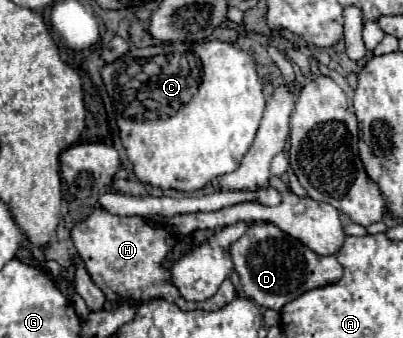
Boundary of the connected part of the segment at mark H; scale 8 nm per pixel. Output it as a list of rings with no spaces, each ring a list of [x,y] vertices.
[[[96,208],[84,222],[78,222],[72,228],[72,240],[92,282],[96,282],[96,286],[100,286],[100,290],[112,302],[126,302],[130,306],[138,306],[154,298],[164,298],[168,302],[176,302],[180,310],[218,310],[232,302],[236,296],[232,280],[224,280],[224,284],[212,298],[204,302],[184,300],[170,280],[170,270],[166,270],[166,266],[162,264],[164,258],[174,250],[176,238],[168,234],[168,230],[156,226],[146,218],[120,218],[106,212],[104,208]]]

